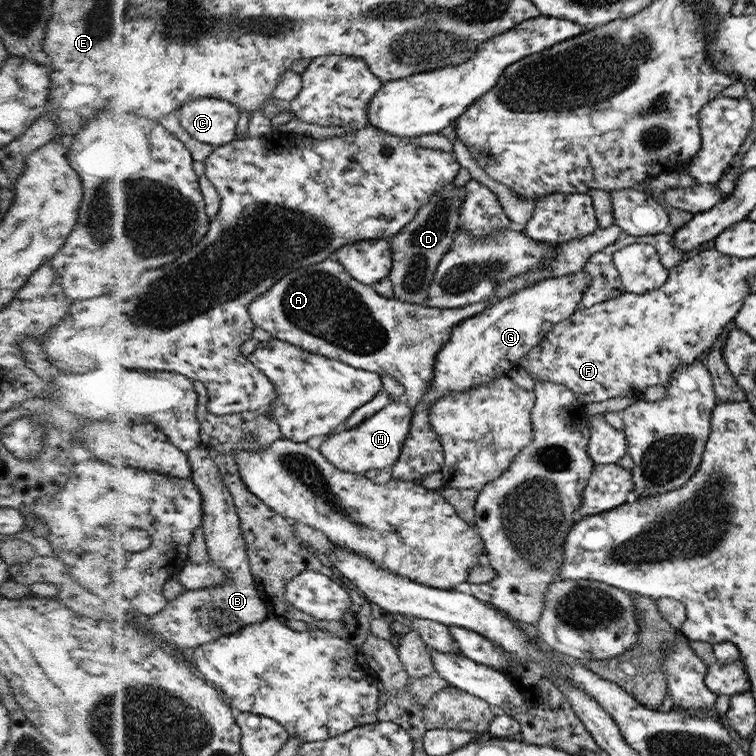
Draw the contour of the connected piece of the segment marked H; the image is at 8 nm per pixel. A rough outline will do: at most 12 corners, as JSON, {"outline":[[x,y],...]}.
{"outline":[[393,401],[356,429],[316,442],[342,470],[400,460],[413,408]]}

